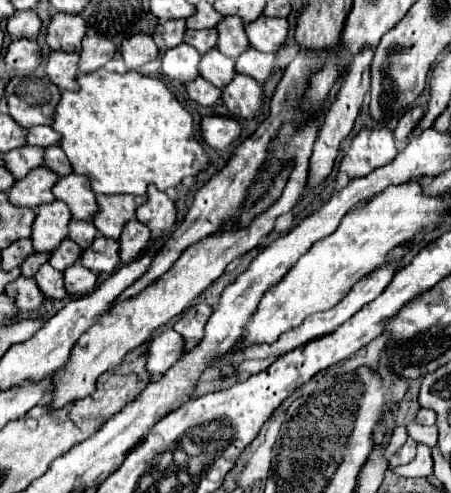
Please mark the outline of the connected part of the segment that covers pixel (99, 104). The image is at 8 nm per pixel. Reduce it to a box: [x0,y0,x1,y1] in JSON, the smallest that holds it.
[51,69,211,195]

